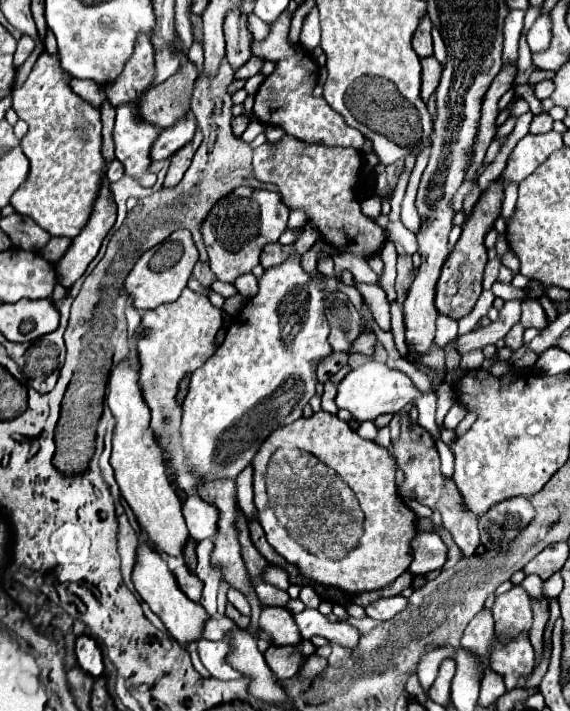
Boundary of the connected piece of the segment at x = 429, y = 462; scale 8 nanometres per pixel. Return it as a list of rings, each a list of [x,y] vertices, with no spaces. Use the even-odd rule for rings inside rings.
[[[403,414],[401,416],[401,434],[393,442],[393,450],[395,450],[397,466],[405,474],[403,492],[411,490],[419,504],[425,504],[431,510],[437,510],[443,518],[443,526],[451,532],[451,536],[453,536],[455,544],[461,548],[463,556],[471,556],[475,552],[475,548],[479,546],[477,518],[473,518],[473,514],[469,514],[469,510],[465,510],[465,504],[461,502],[461,494],[459,494],[453,478],[445,478],[441,474],[439,454],[437,454],[435,442],[431,444],[431,434],[425,428],[421,428],[419,424],[411,424],[409,414]]]

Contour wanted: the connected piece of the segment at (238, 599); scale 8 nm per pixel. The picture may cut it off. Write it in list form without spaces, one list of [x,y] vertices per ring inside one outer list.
[[[229,588],[229,592],[227,592],[227,600],[243,614],[243,616],[251,616],[251,606],[249,606],[249,602],[247,602],[247,598],[243,596],[243,594],[237,594],[237,590],[233,590],[233,588]]]

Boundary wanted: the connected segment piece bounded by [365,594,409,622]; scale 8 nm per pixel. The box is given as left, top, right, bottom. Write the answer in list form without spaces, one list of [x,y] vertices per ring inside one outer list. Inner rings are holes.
[[[397,594],[397,596],[381,598],[381,600],[373,602],[373,604],[369,604],[365,608],[365,612],[367,612],[369,618],[375,618],[375,620],[383,622],[383,620],[389,620],[389,618],[397,616],[401,610],[405,610],[407,604],[409,604],[409,600],[405,596],[401,596],[401,594]]]

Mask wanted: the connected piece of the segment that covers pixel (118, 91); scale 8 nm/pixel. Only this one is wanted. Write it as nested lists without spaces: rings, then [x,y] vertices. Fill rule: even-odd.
[[[141,36],[137,46],[135,46],[135,54],[125,64],[125,70],[119,74],[117,80],[107,84],[107,88],[105,88],[109,102],[113,106],[121,106],[121,104],[133,102],[151,84],[153,74],[155,74],[155,68],[153,68],[153,46],[151,46],[149,38]]]

